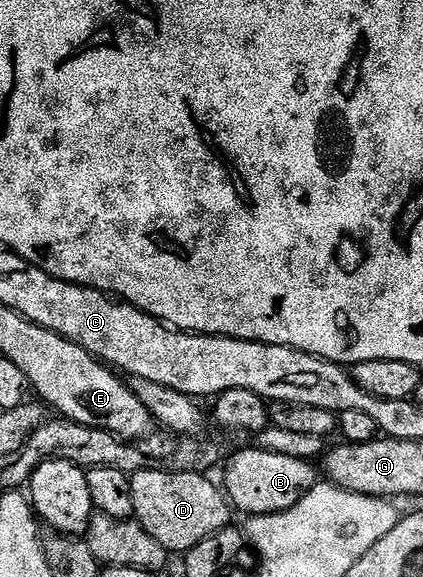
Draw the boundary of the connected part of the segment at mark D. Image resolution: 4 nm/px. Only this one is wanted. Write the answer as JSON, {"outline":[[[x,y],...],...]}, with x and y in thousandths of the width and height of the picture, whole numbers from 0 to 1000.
{"outline":[[[345,809],[305,827],[310,865],[319,865],[314,896],[409,962],[435,962],[461,941],[544,908],[539,860],[473,820],[414,820],[397,811]]]}

